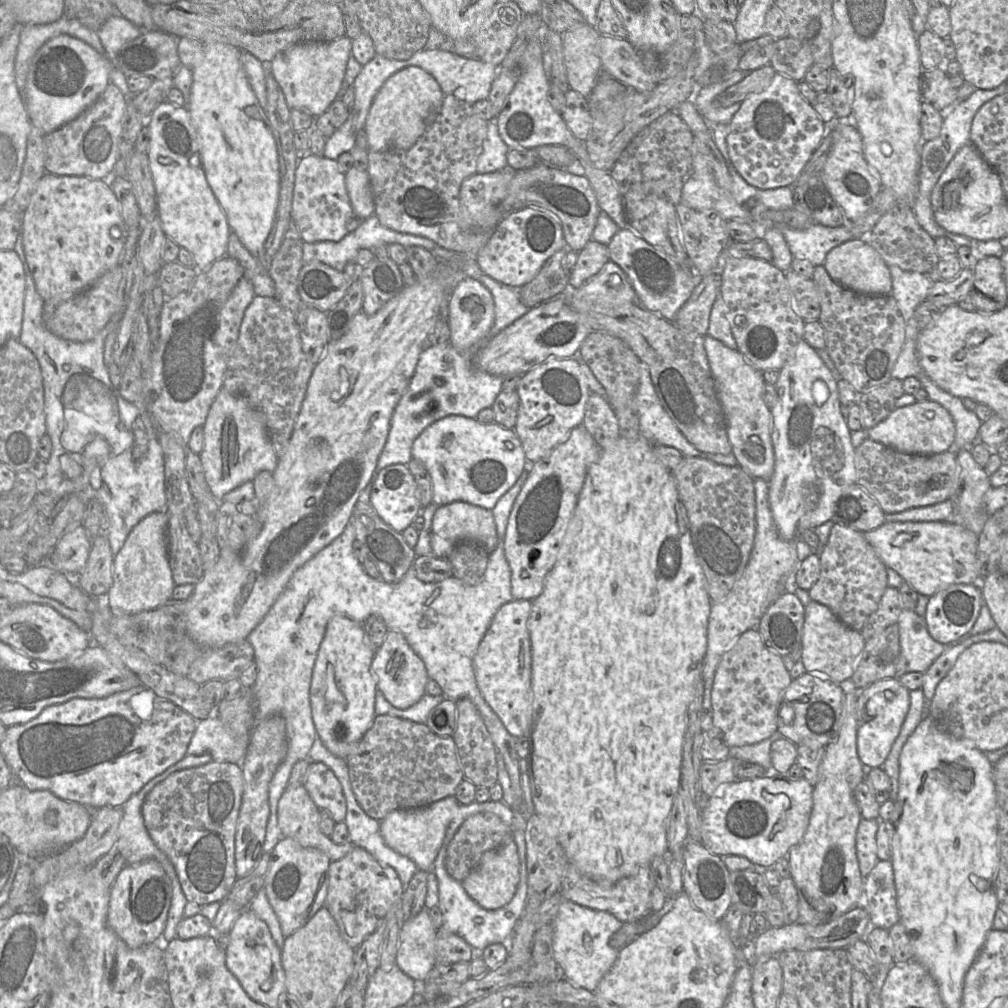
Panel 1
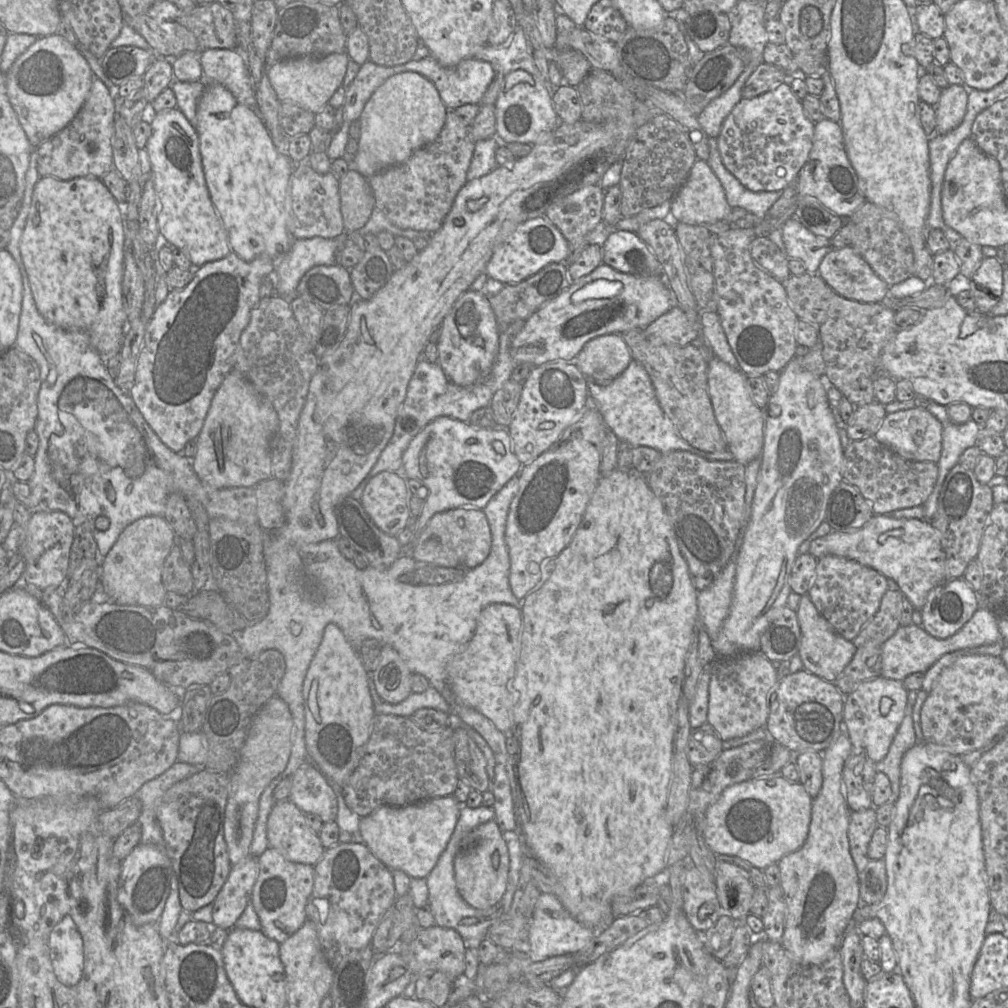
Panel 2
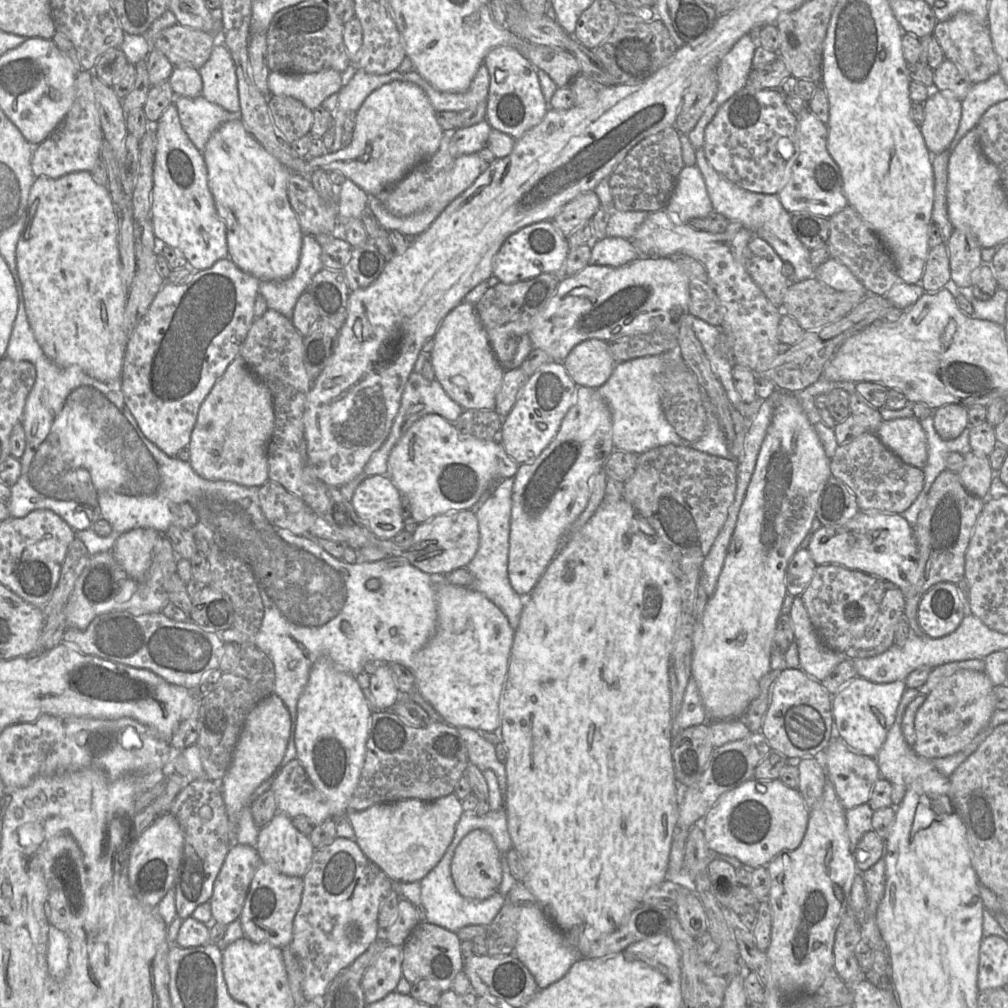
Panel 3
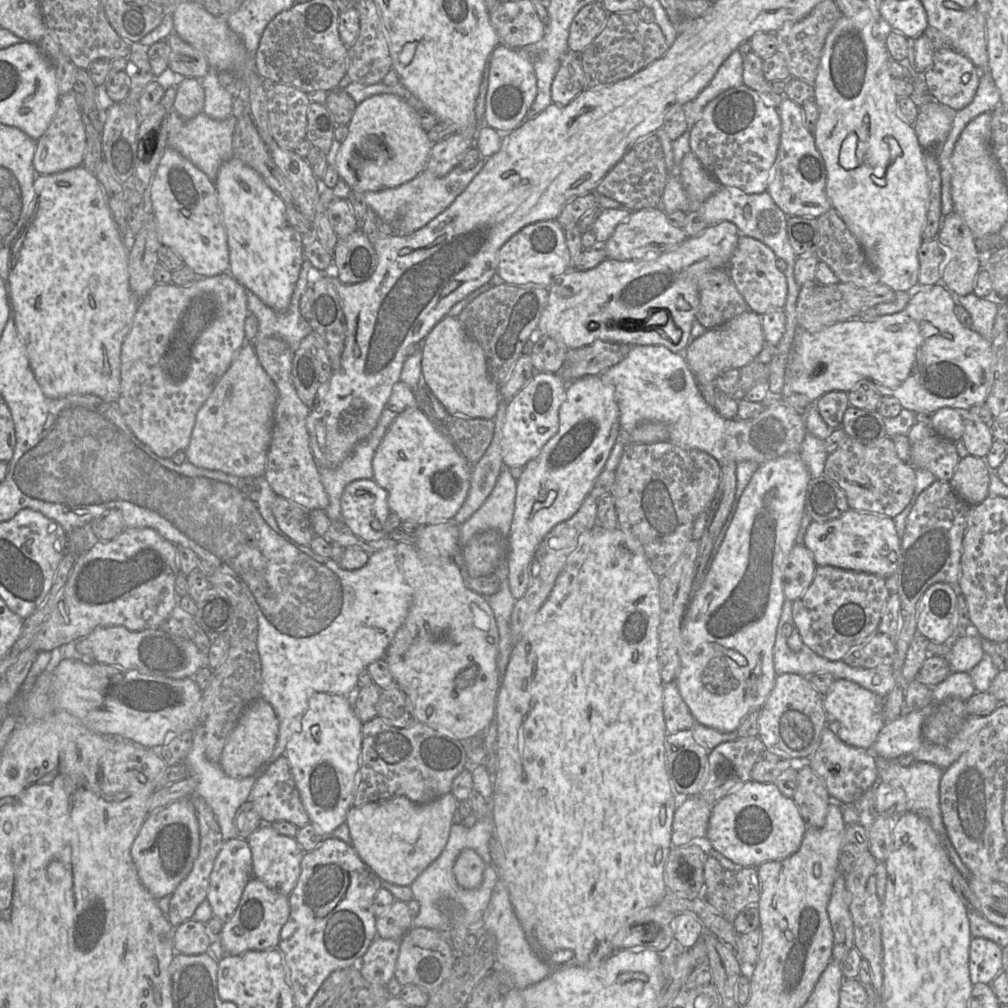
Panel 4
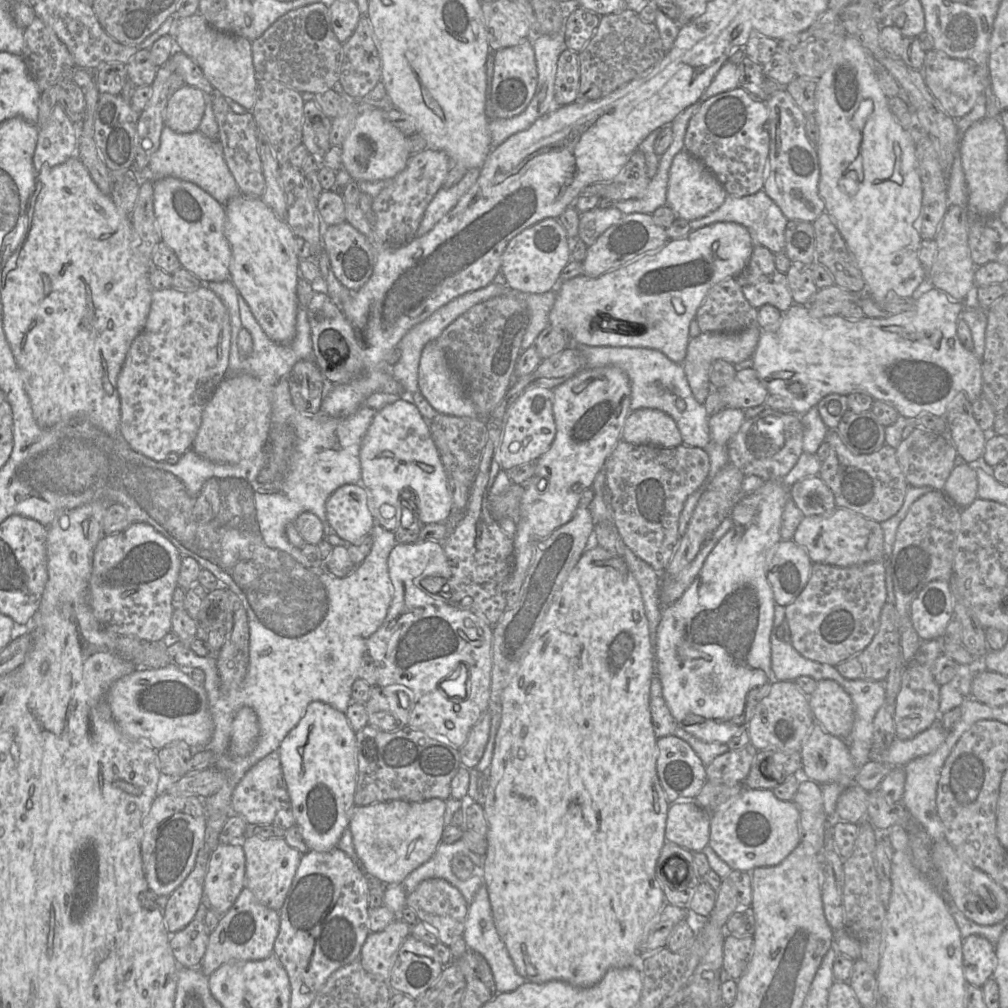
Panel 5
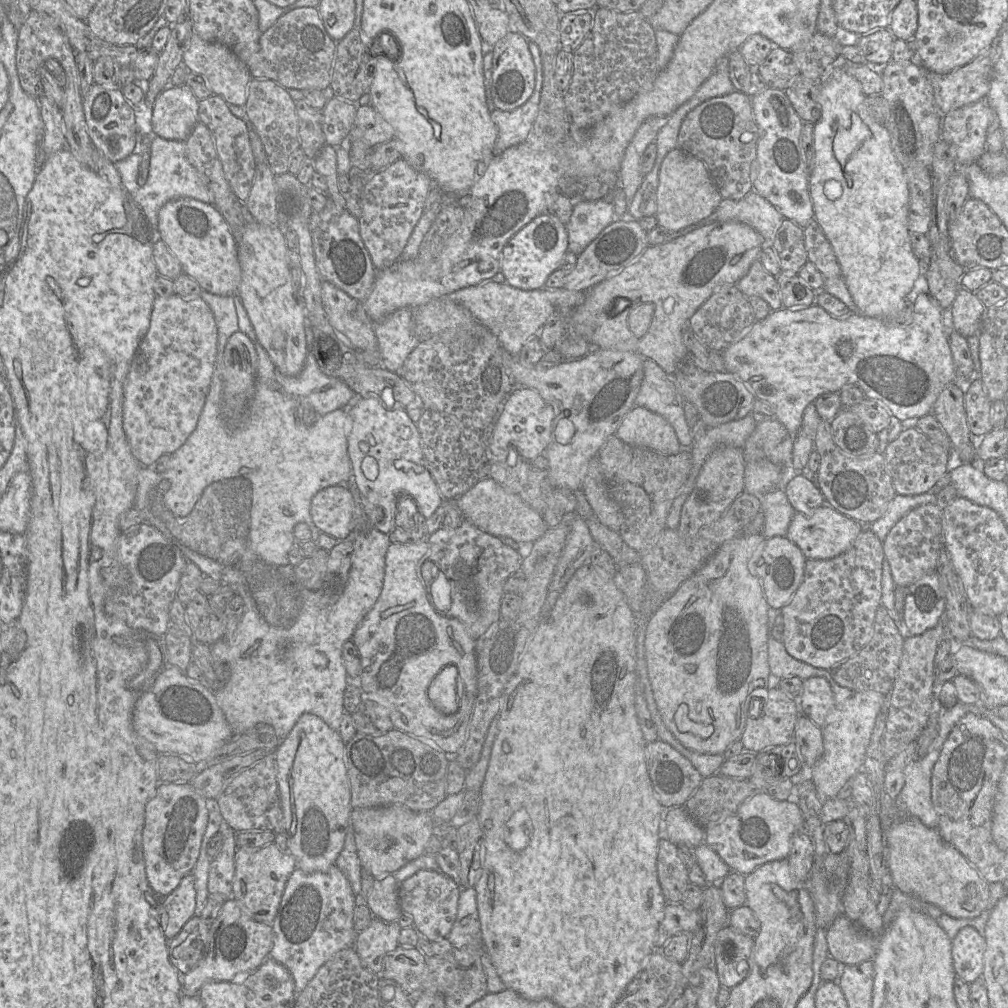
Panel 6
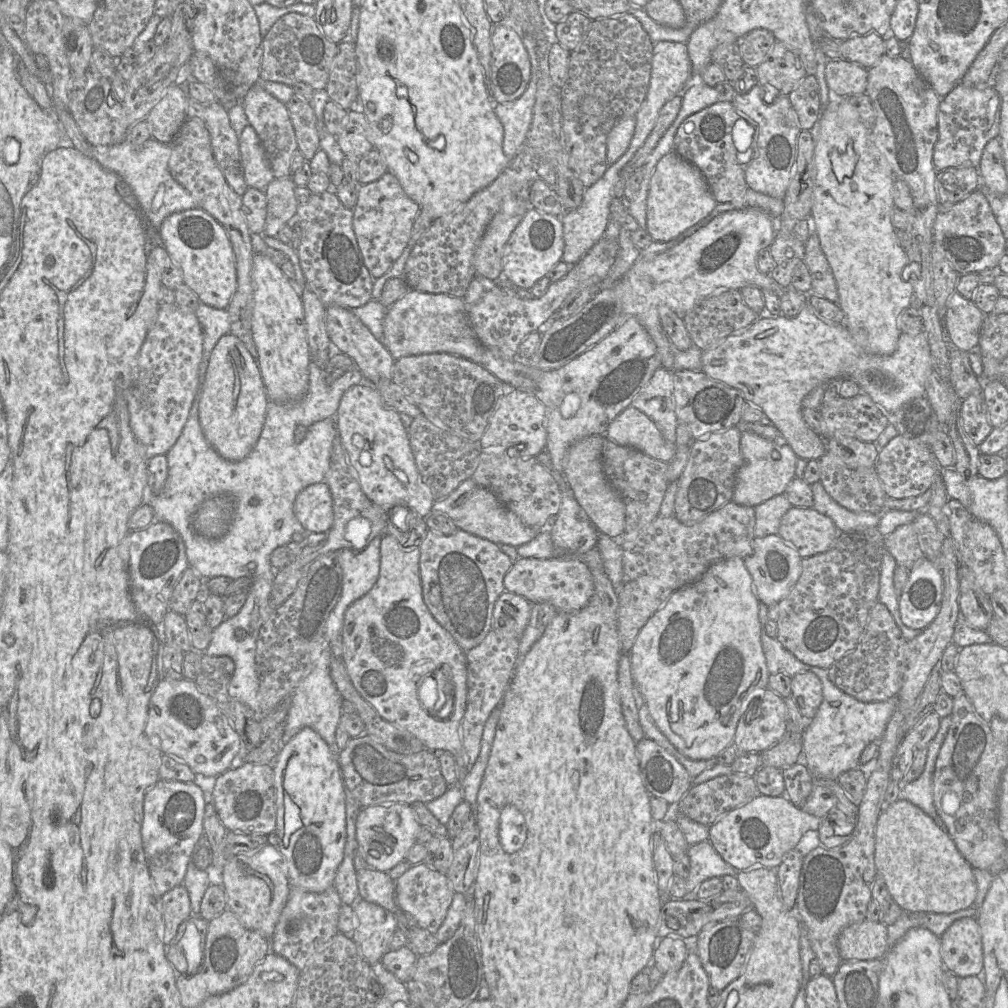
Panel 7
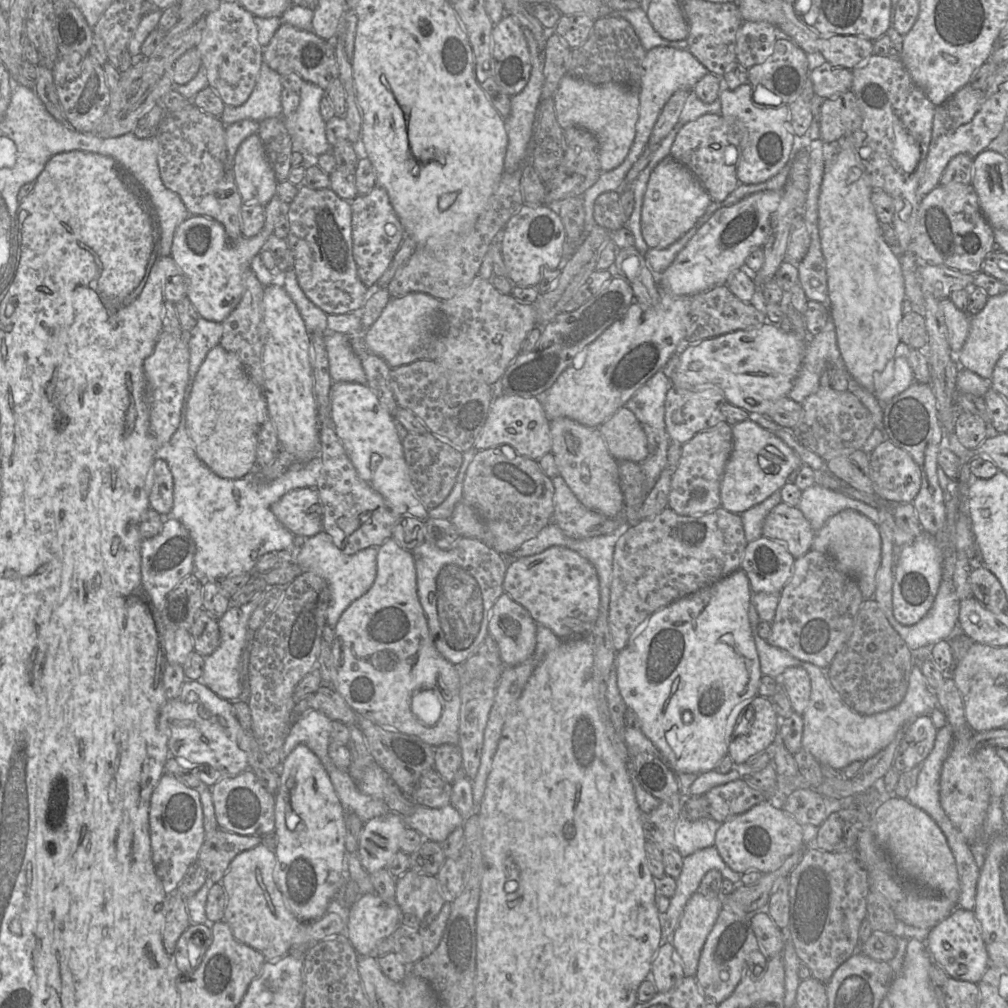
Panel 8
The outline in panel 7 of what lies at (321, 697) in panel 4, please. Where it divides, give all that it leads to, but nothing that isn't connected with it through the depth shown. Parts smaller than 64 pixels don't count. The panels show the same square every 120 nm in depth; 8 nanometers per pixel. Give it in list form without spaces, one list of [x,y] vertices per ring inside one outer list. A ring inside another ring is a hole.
[[[304,727],[281,747],[272,766],[275,784],[275,830],[280,839],[276,848],[286,859],[290,886],[322,893],[334,885],[346,842],[346,787],[338,758],[316,731]]]

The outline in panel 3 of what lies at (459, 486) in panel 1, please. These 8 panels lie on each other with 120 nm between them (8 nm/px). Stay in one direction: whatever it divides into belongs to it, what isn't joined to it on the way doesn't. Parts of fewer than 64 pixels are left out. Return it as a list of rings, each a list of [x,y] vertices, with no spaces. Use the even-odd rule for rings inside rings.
[[[426,414],[392,448],[387,475],[408,498],[411,517],[424,524],[438,515],[472,508],[492,484],[513,478],[518,467],[500,442],[461,434],[443,417]]]

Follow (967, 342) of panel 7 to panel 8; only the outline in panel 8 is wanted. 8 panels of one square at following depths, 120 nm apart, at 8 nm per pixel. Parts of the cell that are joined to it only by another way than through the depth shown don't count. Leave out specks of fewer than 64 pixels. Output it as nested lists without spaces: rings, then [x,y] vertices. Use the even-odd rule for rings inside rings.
[[[950,298],[940,300],[939,306],[943,312],[950,348],[953,353],[958,353],[967,339],[970,317],[973,315],[959,310]]]

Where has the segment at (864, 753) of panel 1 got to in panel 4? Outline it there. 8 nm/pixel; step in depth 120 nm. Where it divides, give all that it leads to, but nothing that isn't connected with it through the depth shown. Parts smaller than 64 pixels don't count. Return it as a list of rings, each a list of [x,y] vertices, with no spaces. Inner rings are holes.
[[[835,679],[830,690],[823,696],[827,727],[831,728],[844,743],[870,750],[879,731],[884,726],[884,699],[855,682]]]

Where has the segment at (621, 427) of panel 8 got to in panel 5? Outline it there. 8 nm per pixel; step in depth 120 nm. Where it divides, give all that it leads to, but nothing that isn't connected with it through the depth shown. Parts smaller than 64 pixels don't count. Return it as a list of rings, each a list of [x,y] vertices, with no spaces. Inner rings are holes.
[[[656,409],[630,411],[622,430],[621,439],[636,445],[673,448],[682,444],[675,421]]]

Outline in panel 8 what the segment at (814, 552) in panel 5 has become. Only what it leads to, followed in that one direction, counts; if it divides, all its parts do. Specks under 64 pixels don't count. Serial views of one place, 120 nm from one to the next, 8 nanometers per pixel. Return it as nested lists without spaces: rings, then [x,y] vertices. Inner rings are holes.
[[[780,502],[766,516],[762,536],[781,542],[799,558],[811,550],[815,531],[797,506]]]

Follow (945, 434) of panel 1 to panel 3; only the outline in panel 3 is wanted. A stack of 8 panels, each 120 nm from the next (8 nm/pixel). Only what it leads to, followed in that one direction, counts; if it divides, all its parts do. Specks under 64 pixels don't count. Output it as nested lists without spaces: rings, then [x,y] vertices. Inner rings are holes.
[[[919,419],[882,421],[875,434],[903,462],[921,469],[926,465],[927,437]]]

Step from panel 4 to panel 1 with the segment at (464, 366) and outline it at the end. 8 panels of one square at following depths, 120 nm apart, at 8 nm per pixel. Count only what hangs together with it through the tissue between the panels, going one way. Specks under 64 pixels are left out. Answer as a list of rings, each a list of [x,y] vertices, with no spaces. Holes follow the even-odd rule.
[[[462,277],[452,289],[448,302],[449,343],[461,352],[475,352],[483,345],[494,322],[494,302],[490,291],[477,279]]]

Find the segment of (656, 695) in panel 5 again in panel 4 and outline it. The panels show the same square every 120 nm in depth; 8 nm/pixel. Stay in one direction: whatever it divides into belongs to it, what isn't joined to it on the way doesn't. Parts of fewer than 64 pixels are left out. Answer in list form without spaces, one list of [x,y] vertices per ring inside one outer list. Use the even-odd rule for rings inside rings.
[[[675,682],[663,683],[663,713],[667,734],[691,729],[696,724]]]

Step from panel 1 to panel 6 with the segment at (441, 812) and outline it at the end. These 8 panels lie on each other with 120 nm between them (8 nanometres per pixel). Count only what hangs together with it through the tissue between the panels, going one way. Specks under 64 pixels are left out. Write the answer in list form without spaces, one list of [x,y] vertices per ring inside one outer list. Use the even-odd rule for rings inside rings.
[[[400,804],[352,808],[350,821],[362,868],[375,879],[393,874],[423,855],[435,825],[431,811],[413,811]]]

